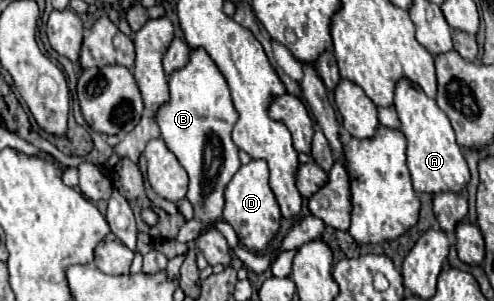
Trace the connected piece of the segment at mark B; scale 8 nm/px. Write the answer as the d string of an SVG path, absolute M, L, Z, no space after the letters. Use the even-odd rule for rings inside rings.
M202 46L190 48L188 64L174 70L168 76L168 84L170 100L158 108L156 122L166 146L174 152L190 176L186 198L194 204L194 218L202 222L202 230L208 230L212 220L222 218L224 188L240 170L238 148L232 142L232 128L238 120L238 112L232 104L226 78Z

